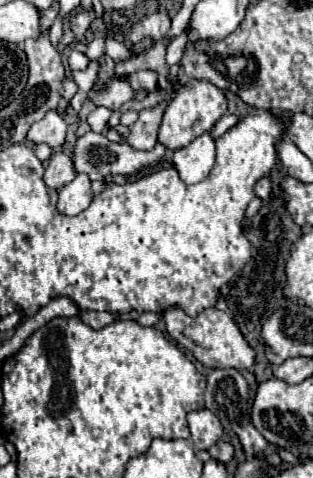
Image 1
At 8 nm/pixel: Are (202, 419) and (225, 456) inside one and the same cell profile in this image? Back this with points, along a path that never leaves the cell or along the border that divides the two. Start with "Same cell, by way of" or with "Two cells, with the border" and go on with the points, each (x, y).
Two cells, with the border (207, 451), (211, 449), (211, 446), (214, 446), (217, 442), (219, 442), (220, 439), (225, 438)

